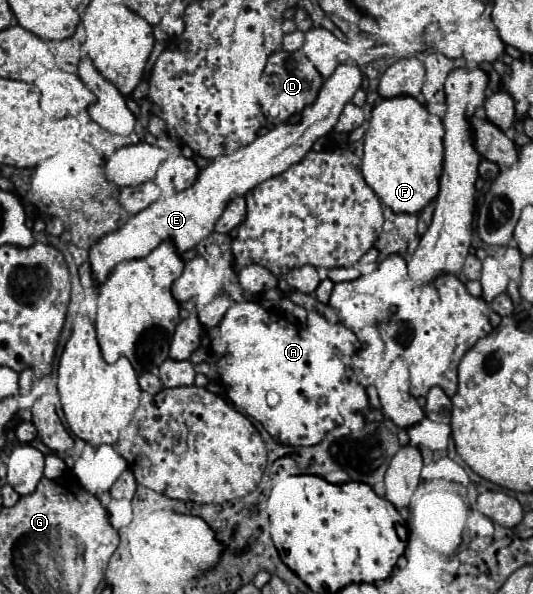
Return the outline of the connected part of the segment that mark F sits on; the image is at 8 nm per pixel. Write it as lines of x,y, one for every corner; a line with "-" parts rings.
413,97
381,99
375,105
363,141
361,171
365,183
393,213
419,215
437,197
443,171
443,133
441,119
427,113

